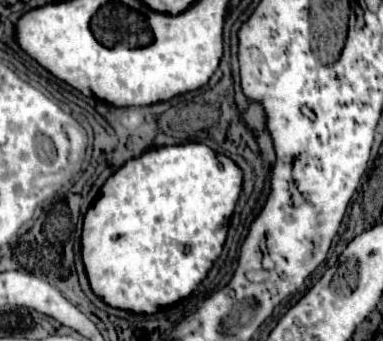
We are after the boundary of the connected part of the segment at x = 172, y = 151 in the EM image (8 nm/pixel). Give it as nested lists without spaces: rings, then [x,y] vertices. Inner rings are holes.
[[[199,142],[155,148],[123,164],[103,184],[99,200],[87,210],[83,222],[81,254],[93,292],[113,308],[143,314],[153,314],[157,308],[189,296],[223,250],[229,218],[235,210],[241,186],[243,174],[239,166],[225,154]]]

